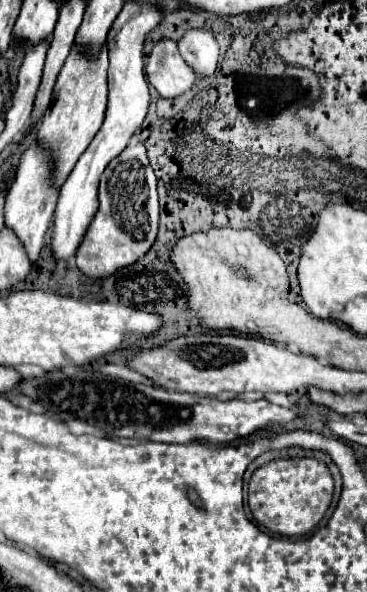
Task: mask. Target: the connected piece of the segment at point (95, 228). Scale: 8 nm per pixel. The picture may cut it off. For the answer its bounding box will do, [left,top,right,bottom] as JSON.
[77,144,159,280]

